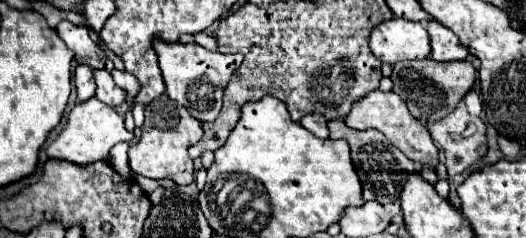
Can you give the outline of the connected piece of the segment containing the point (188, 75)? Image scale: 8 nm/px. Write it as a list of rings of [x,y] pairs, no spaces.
[[[155,42],[155,52],[159,56],[159,68],[165,80],[165,92],[171,100],[177,104],[185,106],[193,118],[199,122],[213,122],[219,116],[221,110],[221,98],[223,90],[233,76],[233,72],[241,66],[243,54],[221,54],[221,52],[211,52],[195,42],[191,44],[165,44],[165,42]]]

